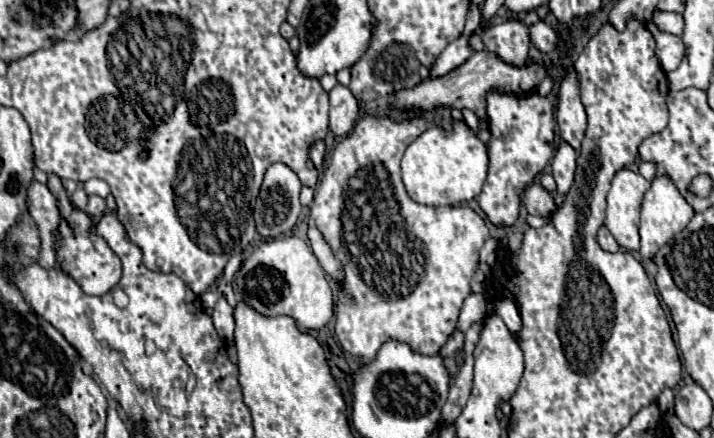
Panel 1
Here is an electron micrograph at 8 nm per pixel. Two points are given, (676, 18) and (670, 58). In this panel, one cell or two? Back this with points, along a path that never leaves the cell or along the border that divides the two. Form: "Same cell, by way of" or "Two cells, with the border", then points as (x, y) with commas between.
Two cells, with the border (651, 20), (654, 22), (654, 25), (656, 25), (656, 27), (660, 29), (660, 31), (673, 33), (674, 35), (681, 37)

